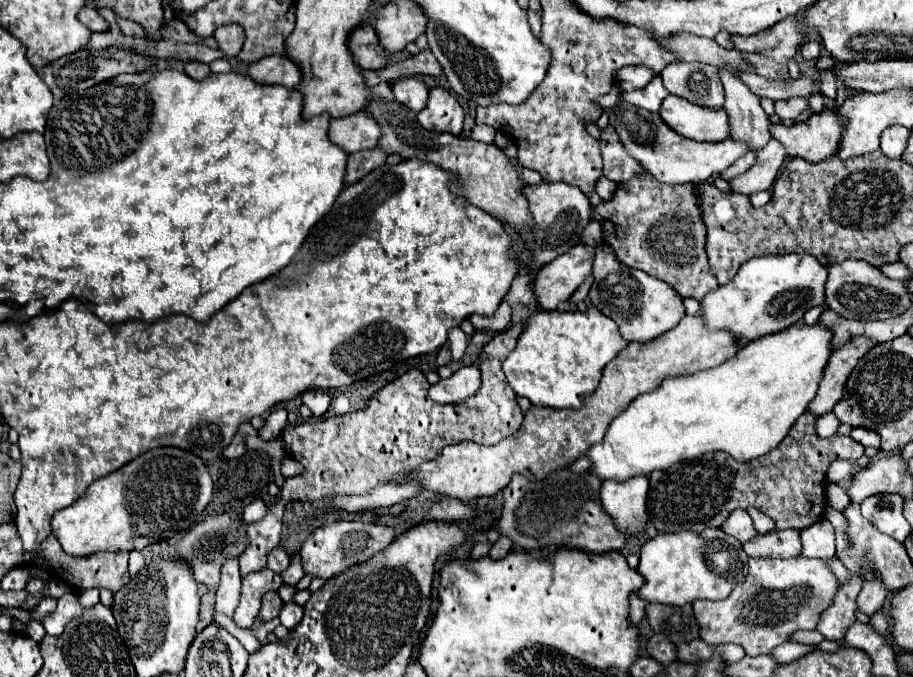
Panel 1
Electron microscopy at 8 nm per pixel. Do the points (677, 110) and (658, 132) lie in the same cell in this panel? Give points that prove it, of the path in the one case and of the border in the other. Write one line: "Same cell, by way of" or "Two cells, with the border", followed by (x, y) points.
Two cells, with the border (659, 112), (664, 123), (673, 132), (686, 137), (686, 139), (712, 144), (729, 138)

